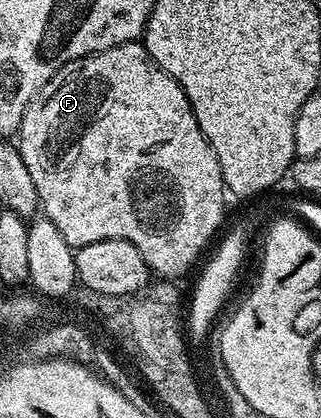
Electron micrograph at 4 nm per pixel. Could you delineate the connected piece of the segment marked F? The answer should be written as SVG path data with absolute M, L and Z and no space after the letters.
M142 42L122 43L99 51L95 55L86 55L66 63L44 87L33 97L33 101L25 109L25 117L21 117L21 125L17 132L17 146L21 153L21 161L25 161L25 169L29 169L29 177L33 177L33 185L37 185L37 197L42 214L57 230L72 249L85 245L93 245L93 241L109 241L120 239L137 245L141 257L145 257L148 268L156 271L156 276L172 281L182 280L182 275L199 259L199 254L207 247L211 238L220 234L219 226L223 223L223 210L227 207L228 196L223 186L221 161L217 161L217 153L213 153L213 145L201 133L201 125L197 125L197 117L189 105L189 97L151 59L151 54Z

